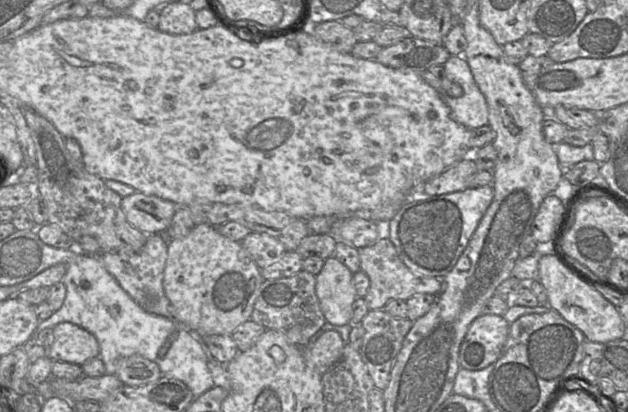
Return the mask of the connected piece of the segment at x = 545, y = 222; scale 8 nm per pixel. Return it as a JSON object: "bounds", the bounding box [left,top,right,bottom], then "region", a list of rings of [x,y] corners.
{"bounds":[531,194,564,243],"region":[[[550,194],[541,203],[531,224],[531,234],[539,243],[549,242],[564,211],[564,203]]]}

